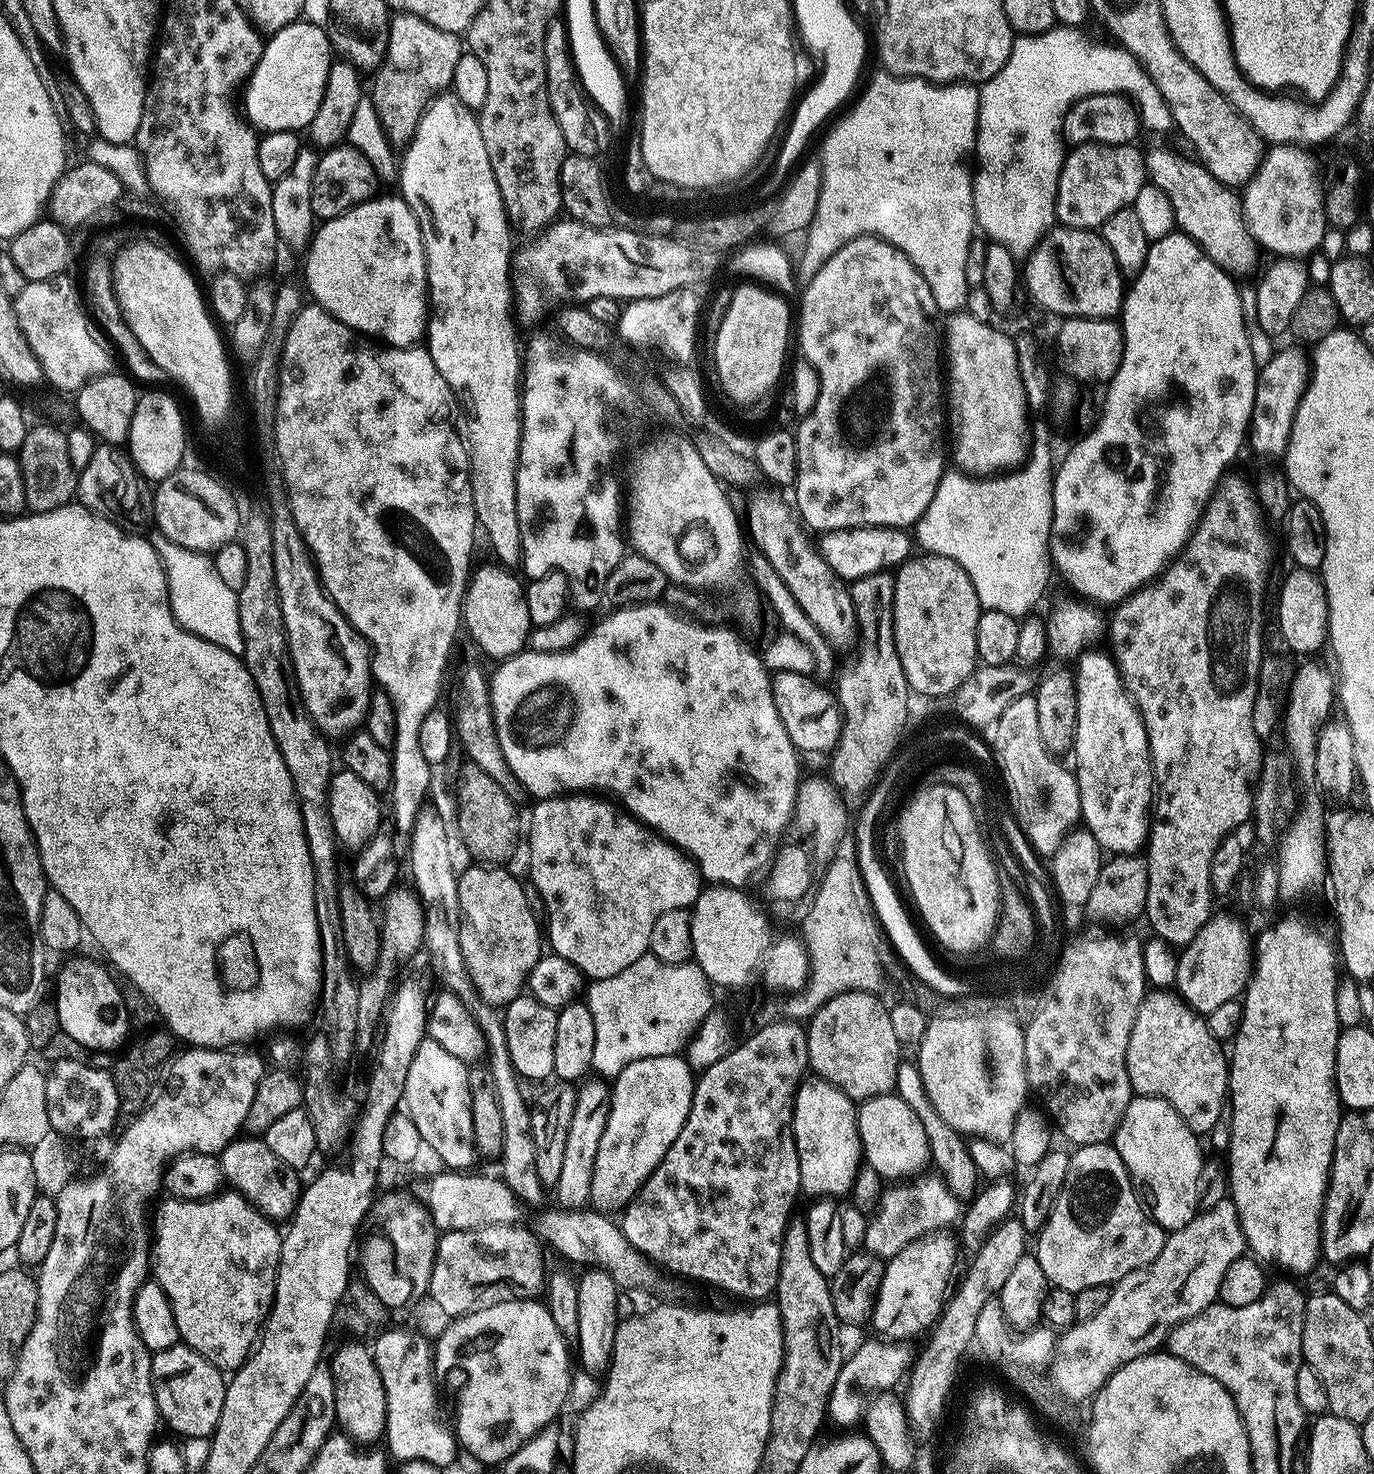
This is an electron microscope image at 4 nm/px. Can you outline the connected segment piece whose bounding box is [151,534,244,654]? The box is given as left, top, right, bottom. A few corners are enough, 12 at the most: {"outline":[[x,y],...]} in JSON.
{"outline":[[151,541],[180,627],[243,653],[237,593],[213,557]]}

